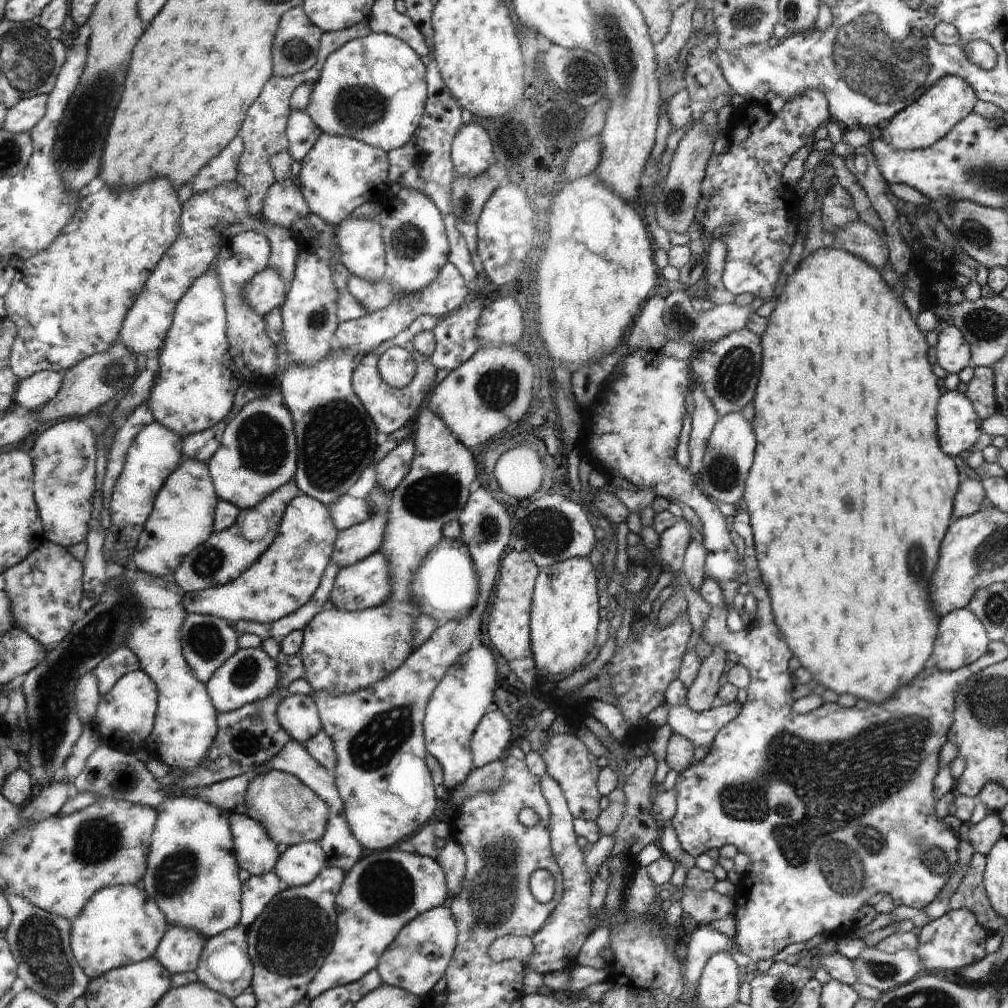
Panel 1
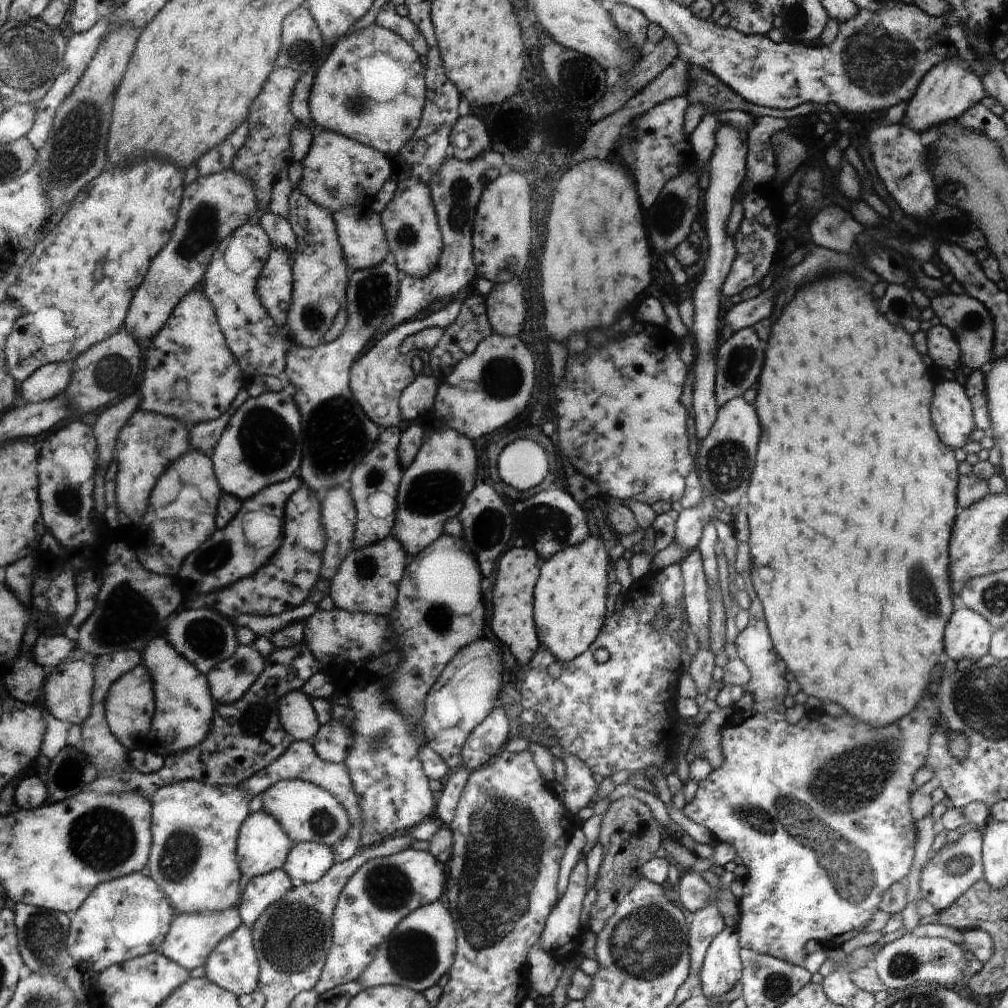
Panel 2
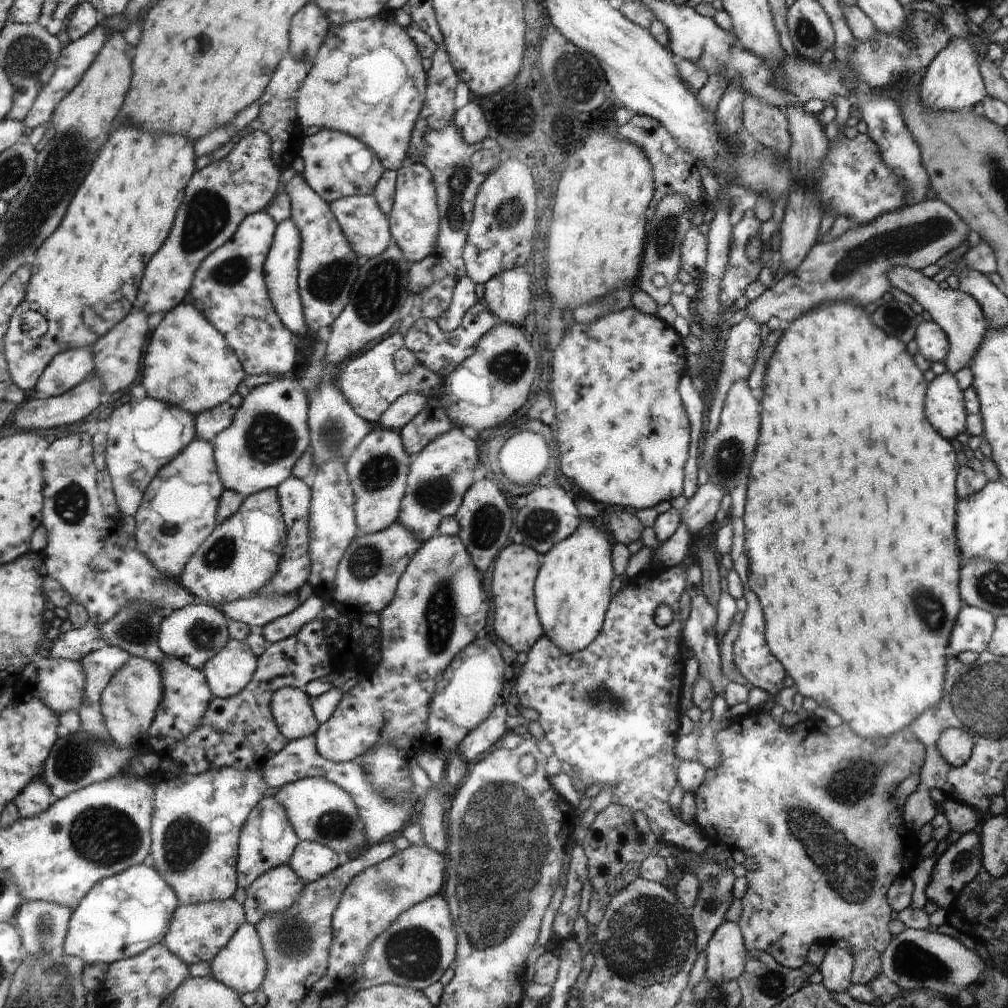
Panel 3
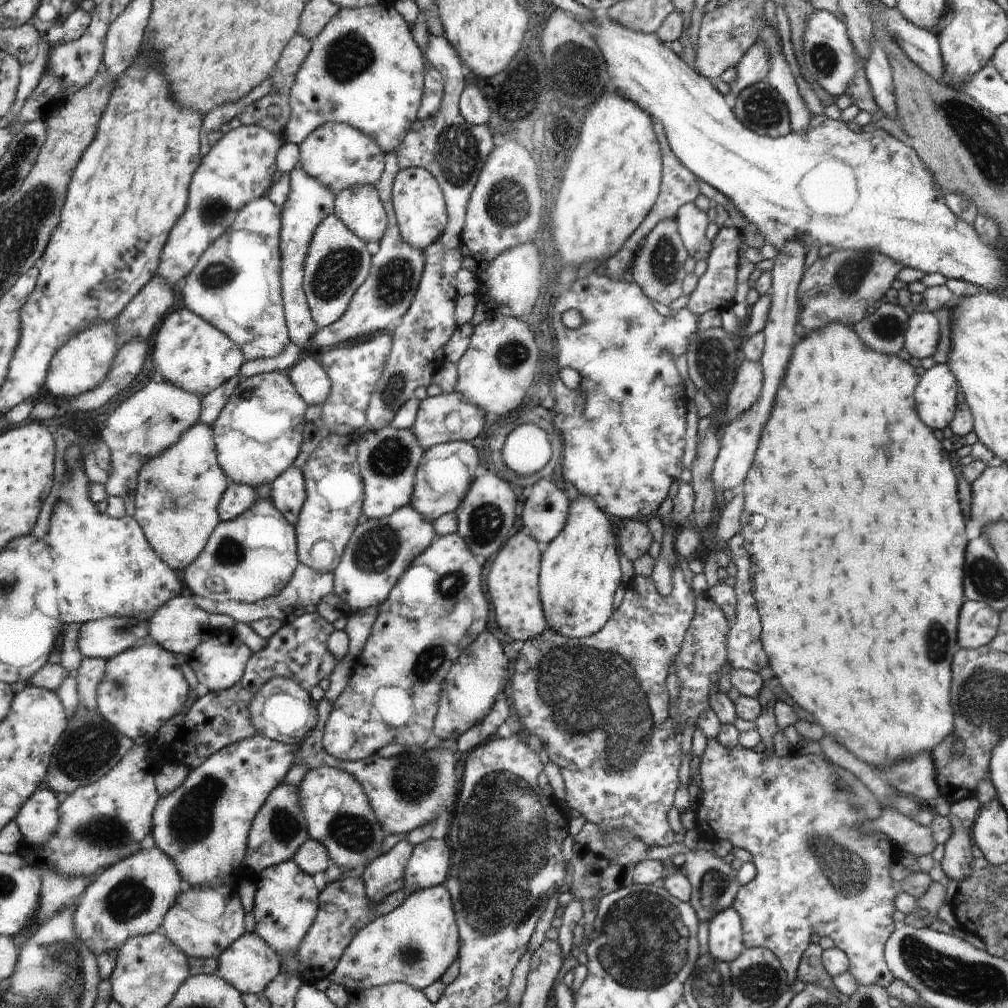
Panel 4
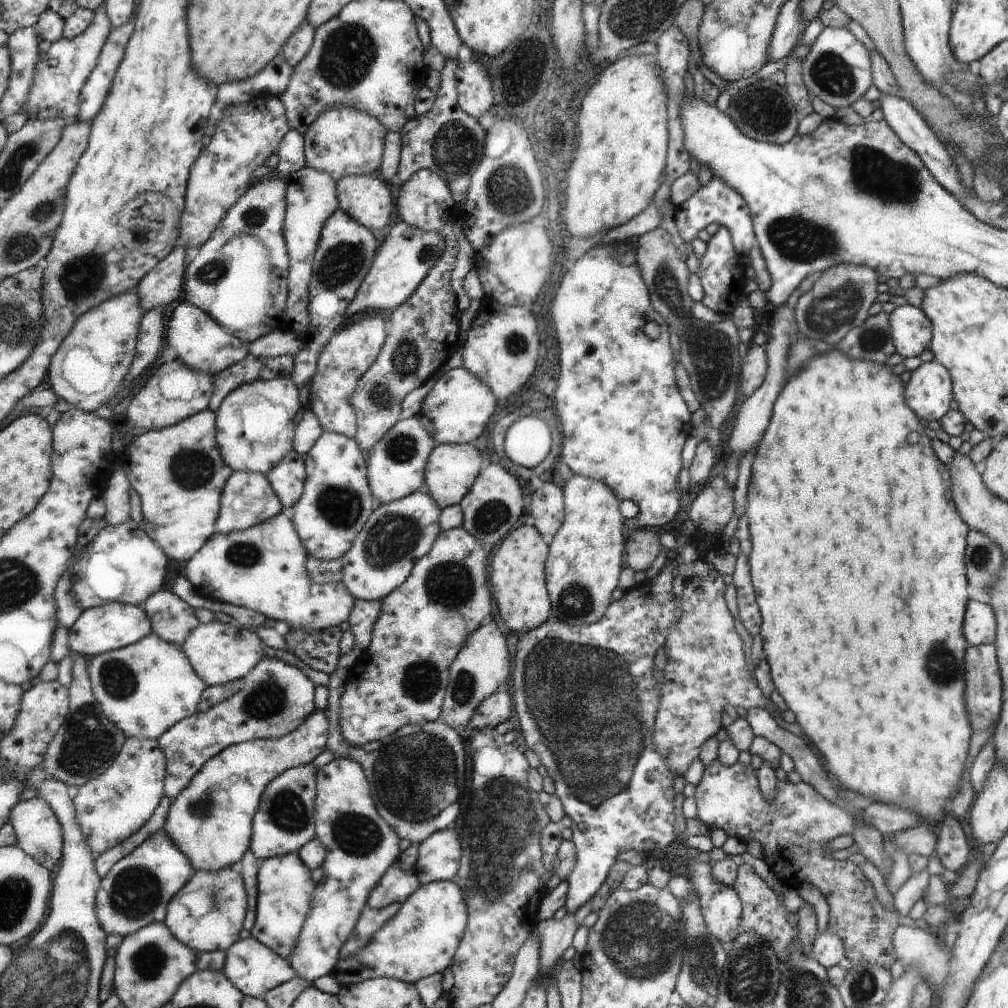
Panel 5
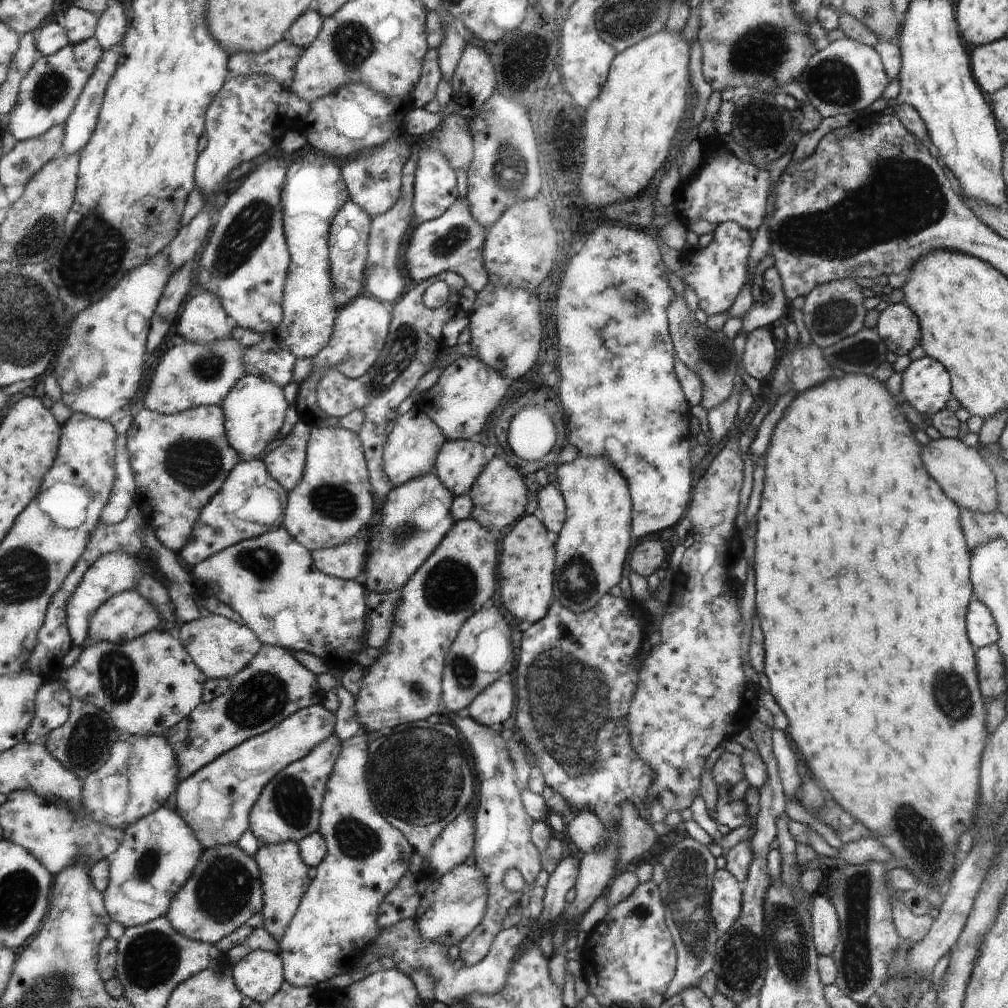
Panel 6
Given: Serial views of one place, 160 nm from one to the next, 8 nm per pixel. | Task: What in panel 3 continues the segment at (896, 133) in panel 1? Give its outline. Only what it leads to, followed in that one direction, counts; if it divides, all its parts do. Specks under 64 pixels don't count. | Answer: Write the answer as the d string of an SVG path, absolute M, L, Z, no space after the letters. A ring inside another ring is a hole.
M951 37L951 43L943 48L929 64L920 83L920 98L929 109L938 111L955 111L961 108L976 107L984 98L988 97L985 79L981 75L980 66L984 57L980 52L972 50L972 44Z

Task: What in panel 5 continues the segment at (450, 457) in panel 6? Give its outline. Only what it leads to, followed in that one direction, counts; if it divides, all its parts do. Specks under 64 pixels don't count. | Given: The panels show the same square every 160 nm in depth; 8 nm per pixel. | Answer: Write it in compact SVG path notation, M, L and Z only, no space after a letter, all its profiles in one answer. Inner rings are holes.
M436 444L429 458L428 470L425 472L424 489L438 502L442 509L459 504L465 499L472 484L480 472L482 456L470 444Z

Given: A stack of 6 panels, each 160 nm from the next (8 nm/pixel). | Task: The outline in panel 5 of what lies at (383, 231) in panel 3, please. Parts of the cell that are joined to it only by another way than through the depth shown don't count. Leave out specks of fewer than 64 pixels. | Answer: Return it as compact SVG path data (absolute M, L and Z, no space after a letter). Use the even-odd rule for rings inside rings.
M354 175L337 181L339 209L367 229L382 230L395 218L396 204L392 190L378 176Z

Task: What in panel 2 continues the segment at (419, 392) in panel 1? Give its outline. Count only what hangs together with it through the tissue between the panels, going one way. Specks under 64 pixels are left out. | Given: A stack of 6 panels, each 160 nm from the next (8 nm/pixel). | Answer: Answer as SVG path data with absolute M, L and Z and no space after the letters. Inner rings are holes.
M468 289L460 295L456 295L455 298L451 299L447 307L439 311L424 313L419 318L399 324L397 327L395 326L384 338L376 342L376 345L367 349L366 354L353 364L349 384L352 386L354 396L369 415L370 420L376 422L381 429L400 424L402 418L400 408L398 407L398 400L401 392L409 384L412 384L418 375L431 375L430 355L428 352L411 348L409 352L401 353L400 345L405 338L420 332L420 330L424 330L424 328L440 326L440 328L445 329L447 326L450 326L460 314L464 300L470 292L471 289Z

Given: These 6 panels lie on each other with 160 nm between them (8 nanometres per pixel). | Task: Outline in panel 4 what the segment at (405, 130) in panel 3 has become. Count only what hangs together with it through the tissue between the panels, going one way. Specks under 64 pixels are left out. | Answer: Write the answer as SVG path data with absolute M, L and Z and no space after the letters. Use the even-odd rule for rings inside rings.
M374 5L340 8L321 34L311 40L311 49L298 69L289 96L290 116L285 126L288 142L304 143L306 137L329 122L346 123L361 130L382 148L384 154L396 153L412 130L422 98L424 56L412 40L408 22L394 6Z

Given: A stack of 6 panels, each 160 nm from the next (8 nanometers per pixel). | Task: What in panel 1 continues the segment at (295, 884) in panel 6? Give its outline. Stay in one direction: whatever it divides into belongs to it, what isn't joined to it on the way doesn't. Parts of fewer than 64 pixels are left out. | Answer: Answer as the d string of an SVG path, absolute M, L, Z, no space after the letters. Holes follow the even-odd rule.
M276 871L265 875L250 875L250 878L245 881L241 924L247 929L252 926L268 904L286 887L287 884L277 875Z

